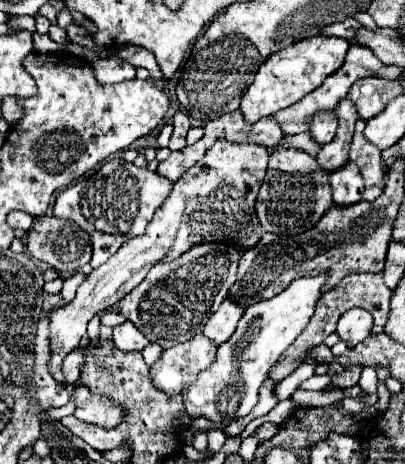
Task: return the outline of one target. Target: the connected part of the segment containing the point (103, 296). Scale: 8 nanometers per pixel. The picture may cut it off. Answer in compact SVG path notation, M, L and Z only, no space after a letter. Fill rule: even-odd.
M217 141L201 161L197 161L169 193L167 201L155 213L153 221L147 225L145 233L127 241L107 263L93 269L87 279L77 287L77 295L69 305L55 307L51 311L51 375L57 383L65 385L65 375L61 371L63 357L71 353L85 337L87 323L101 311L123 299L133 287L137 287L155 263L167 263L183 255L191 245L199 243L235 243L247 241L261 231L255 201L259 187L267 171L267 149L255 143L233 143Z

